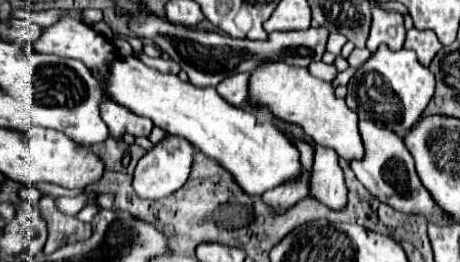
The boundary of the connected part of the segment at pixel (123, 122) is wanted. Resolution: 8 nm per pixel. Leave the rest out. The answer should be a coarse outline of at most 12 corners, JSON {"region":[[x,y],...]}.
{"region":[[102,102],[102,120],[114,138],[148,136],[150,118],[124,106]]}

